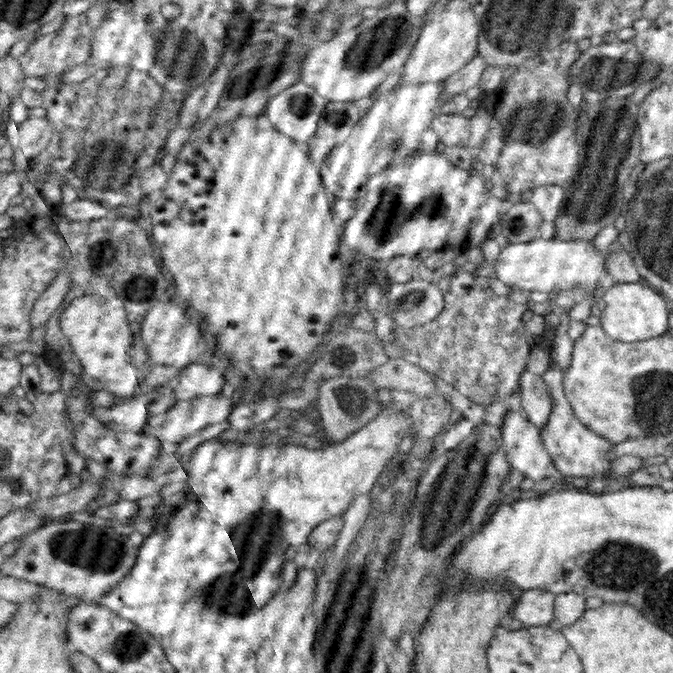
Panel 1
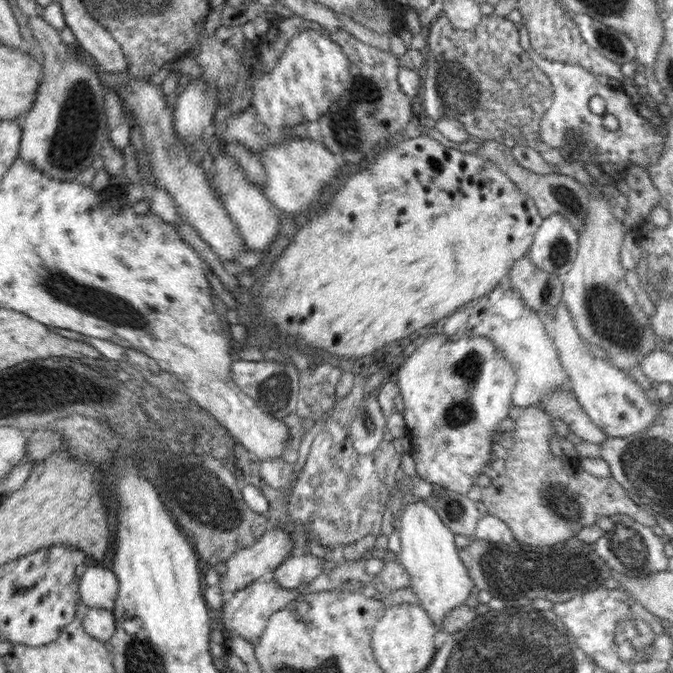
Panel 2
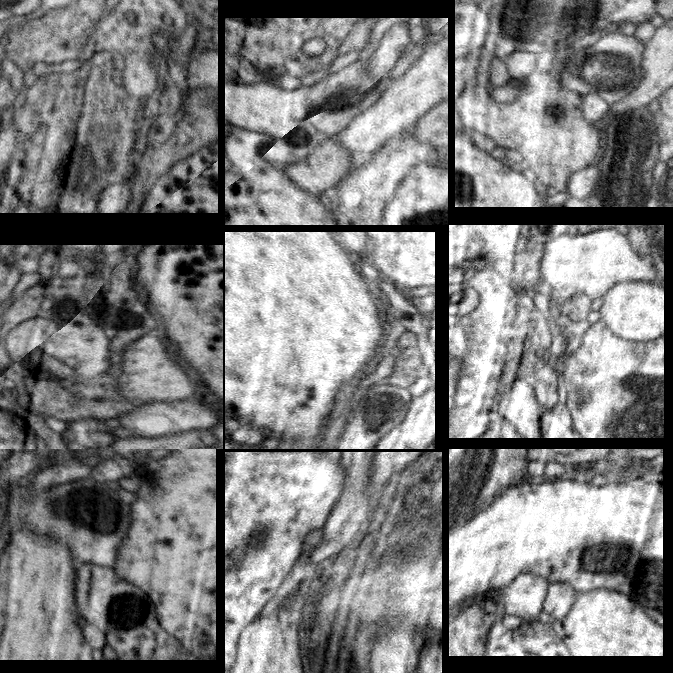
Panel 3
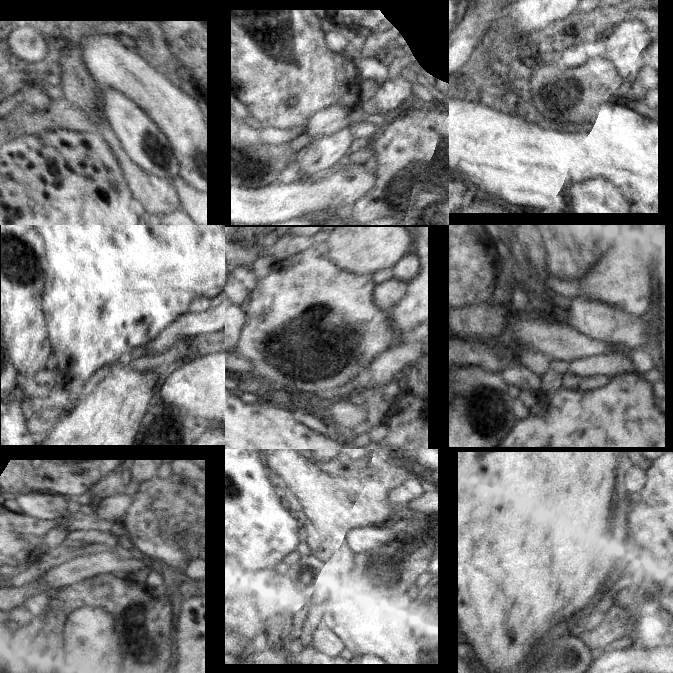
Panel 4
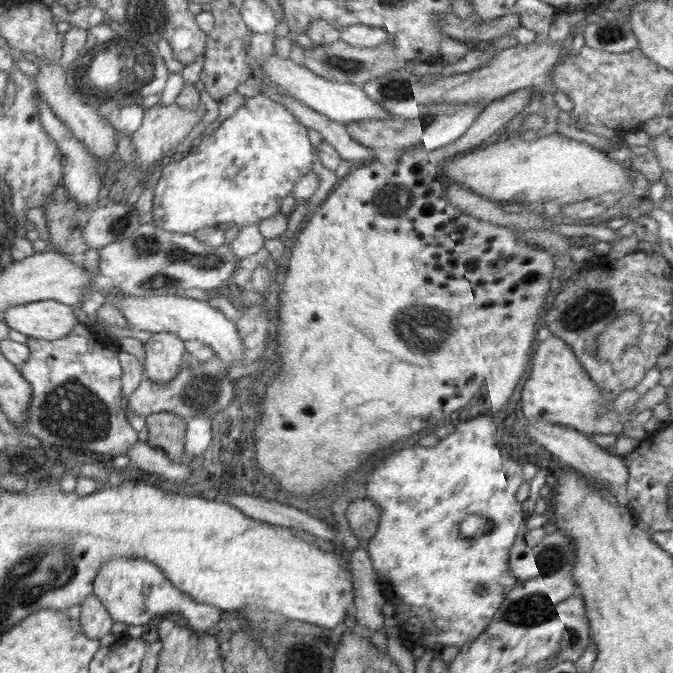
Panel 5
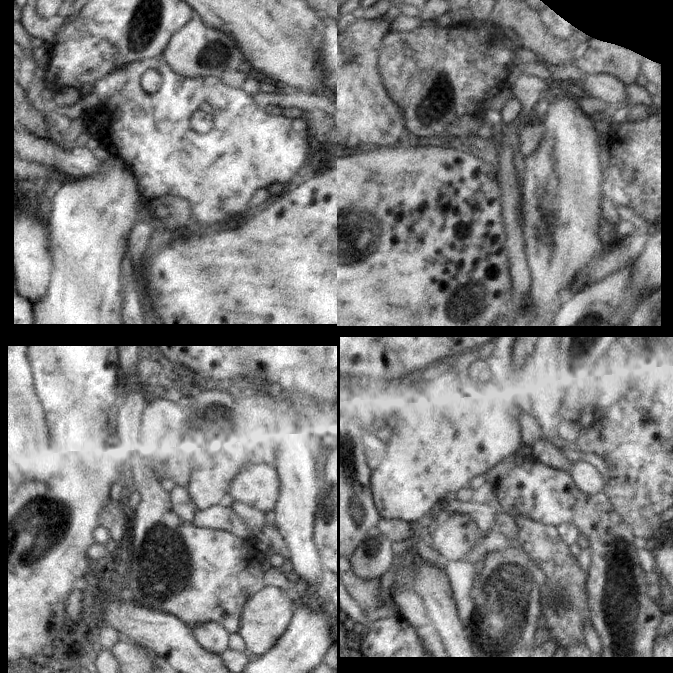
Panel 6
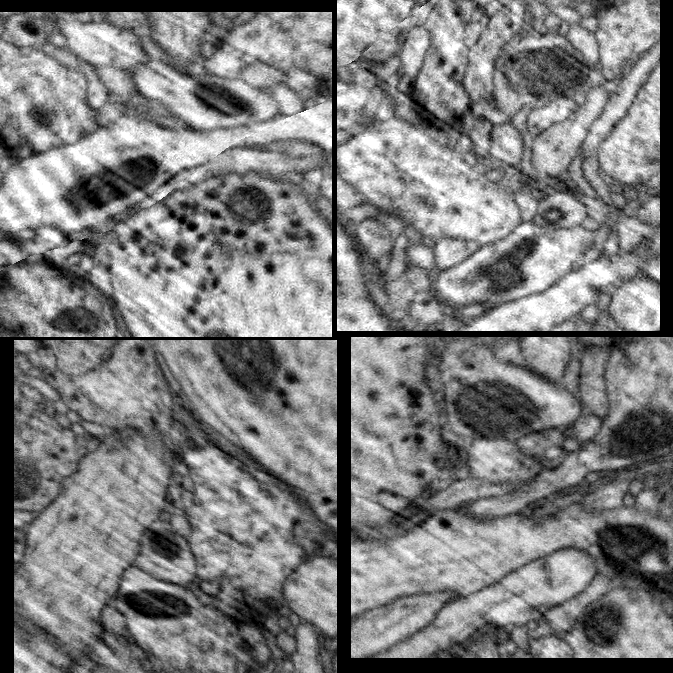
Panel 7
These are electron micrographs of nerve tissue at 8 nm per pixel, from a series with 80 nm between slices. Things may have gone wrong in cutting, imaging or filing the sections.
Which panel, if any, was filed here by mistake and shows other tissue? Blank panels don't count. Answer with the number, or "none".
none

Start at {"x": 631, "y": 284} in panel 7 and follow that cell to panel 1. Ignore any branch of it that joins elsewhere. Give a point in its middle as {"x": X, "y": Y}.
{"x": 630, "y": 313}

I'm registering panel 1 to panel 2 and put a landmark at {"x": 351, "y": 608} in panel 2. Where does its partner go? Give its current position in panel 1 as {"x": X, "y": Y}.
{"x": 581, "y": 351}

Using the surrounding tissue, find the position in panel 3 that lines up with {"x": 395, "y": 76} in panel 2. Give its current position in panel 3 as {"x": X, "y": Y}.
{"x": 62, "y": 276}

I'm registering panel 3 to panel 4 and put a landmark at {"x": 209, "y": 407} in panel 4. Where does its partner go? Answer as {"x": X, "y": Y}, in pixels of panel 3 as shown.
{"x": 361, "y": 628}

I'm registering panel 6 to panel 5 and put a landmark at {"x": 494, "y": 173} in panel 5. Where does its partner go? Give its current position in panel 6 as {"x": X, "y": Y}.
{"x": 550, "y": 248}

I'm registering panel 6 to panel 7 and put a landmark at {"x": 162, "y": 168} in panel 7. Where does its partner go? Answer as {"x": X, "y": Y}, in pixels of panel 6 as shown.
{"x": 541, "y": 264}

